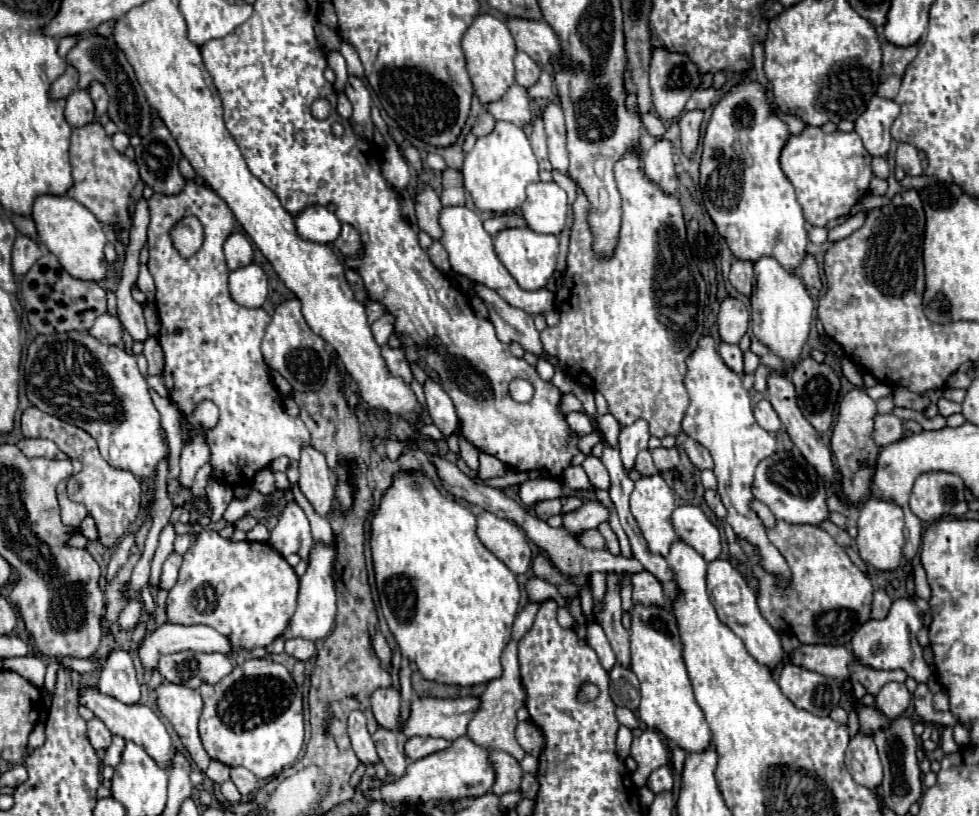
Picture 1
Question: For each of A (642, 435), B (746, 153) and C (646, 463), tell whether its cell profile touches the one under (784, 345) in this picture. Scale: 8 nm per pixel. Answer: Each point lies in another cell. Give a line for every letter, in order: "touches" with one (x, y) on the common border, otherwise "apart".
A: apart
B: touches (777, 262)
C: apart

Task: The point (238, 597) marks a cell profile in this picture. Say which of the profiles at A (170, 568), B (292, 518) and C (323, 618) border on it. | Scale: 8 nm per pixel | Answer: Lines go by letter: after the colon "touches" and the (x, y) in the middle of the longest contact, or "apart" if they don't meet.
A: touches (178, 574)
B: touches (275, 549)
C: touches (295, 607)

